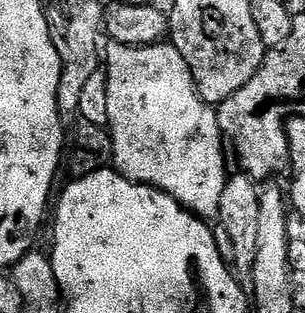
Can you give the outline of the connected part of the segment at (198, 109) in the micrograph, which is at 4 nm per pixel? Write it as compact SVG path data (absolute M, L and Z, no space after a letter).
M110 42L104 50L104 66L110 79L108 133L113 142L112 162L118 173L131 178L133 182L157 186L203 220L217 219L220 196L224 196L224 184L228 177L224 135L215 107L199 97L198 87L194 84L194 77L184 56L180 56L172 44L125 46L119 42Z

